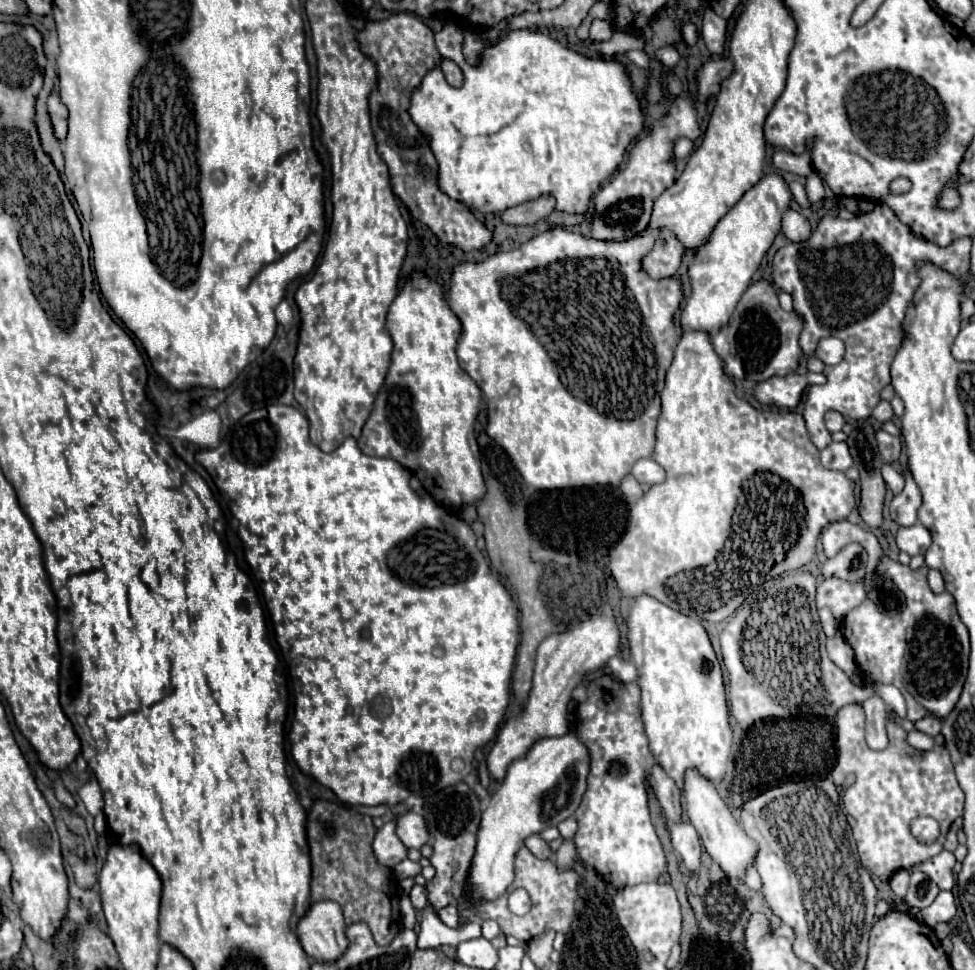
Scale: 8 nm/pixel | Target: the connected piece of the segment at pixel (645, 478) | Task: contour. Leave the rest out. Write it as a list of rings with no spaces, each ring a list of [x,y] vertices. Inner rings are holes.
[[[645,458],[645,460],[637,462],[631,472],[639,480],[639,484],[643,484],[643,486],[659,484],[659,482],[665,480],[665,470],[659,464],[655,464],[651,458]]]

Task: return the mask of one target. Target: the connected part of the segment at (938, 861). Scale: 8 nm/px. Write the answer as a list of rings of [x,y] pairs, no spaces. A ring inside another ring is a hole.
[[[943,850],[943,852],[939,852],[935,858],[923,862],[923,864],[919,864],[919,866],[913,866],[911,870],[915,870],[915,868],[917,868],[917,870],[923,870],[925,874],[929,874],[929,878],[931,878],[941,890],[951,890],[953,884],[955,884],[955,878],[953,878],[953,872],[951,872],[953,864],[955,864],[953,852]]]

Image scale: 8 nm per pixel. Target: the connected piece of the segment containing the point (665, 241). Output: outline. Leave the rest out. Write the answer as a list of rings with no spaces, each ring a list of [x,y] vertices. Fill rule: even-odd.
[[[661,230],[659,238],[655,240],[649,254],[643,256],[643,272],[647,272],[651,278],[671,278],[677,274],[681,262],[685,256],[685,246],[671,234],[671,230]]]

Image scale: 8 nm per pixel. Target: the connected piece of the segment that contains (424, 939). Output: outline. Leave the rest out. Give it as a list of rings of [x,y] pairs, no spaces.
[[[433,908],[423,910],[421,920],[421,932],[417,938],[419,948],[439,948],[439,946],[457,946],[459,942],[479,938],[481,926],[475,920],[475,924],[467,924],[463,928],[449,928],[445,926],[437,914],[433,914]]]

